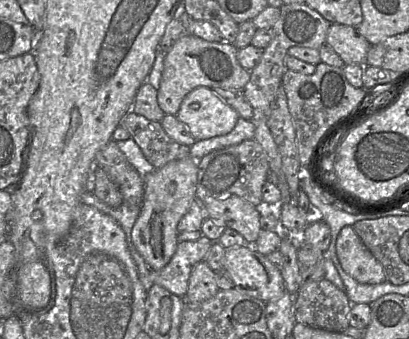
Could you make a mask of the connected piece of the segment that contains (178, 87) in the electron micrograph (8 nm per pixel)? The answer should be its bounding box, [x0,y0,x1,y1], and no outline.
[157,34,250,115]

